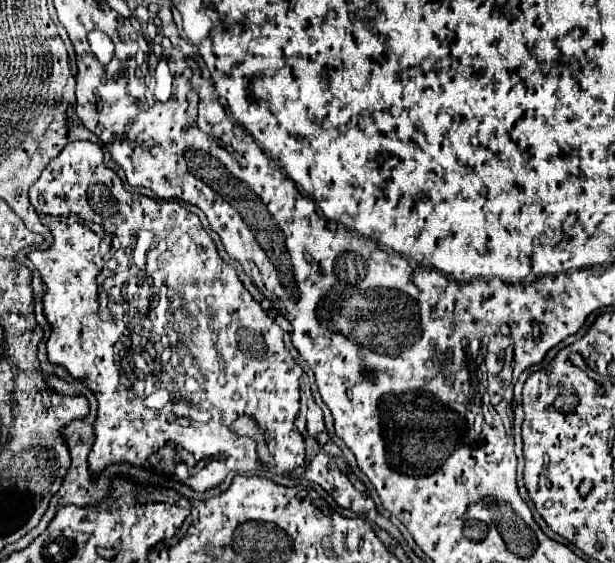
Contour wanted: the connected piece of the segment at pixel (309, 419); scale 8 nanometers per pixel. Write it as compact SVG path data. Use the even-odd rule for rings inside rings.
M311 394L308 397L308 411L306 415L306 428L310 438L316 440L316 435L324 431L325 422L321 408L315 403ZM314 435L314 437L312 437Z

